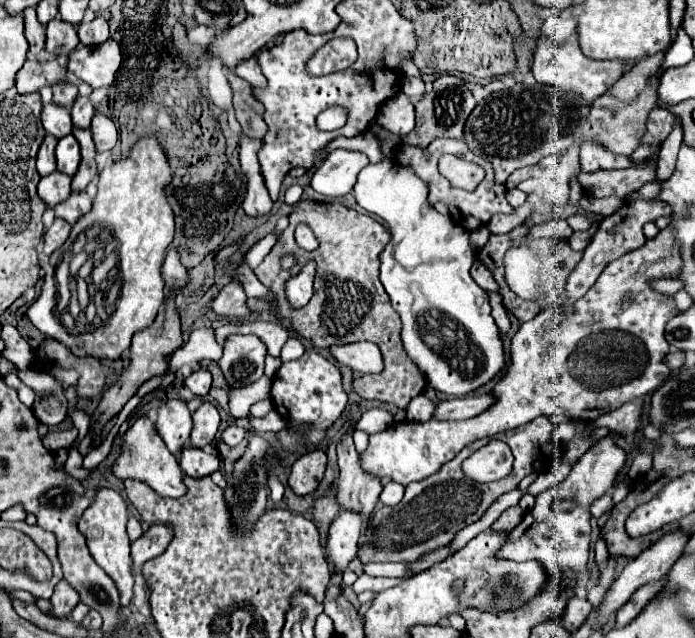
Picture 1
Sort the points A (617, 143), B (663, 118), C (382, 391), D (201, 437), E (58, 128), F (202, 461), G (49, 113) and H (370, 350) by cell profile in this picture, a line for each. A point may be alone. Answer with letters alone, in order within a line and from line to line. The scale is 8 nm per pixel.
A
B
C
D
E G
F
H

